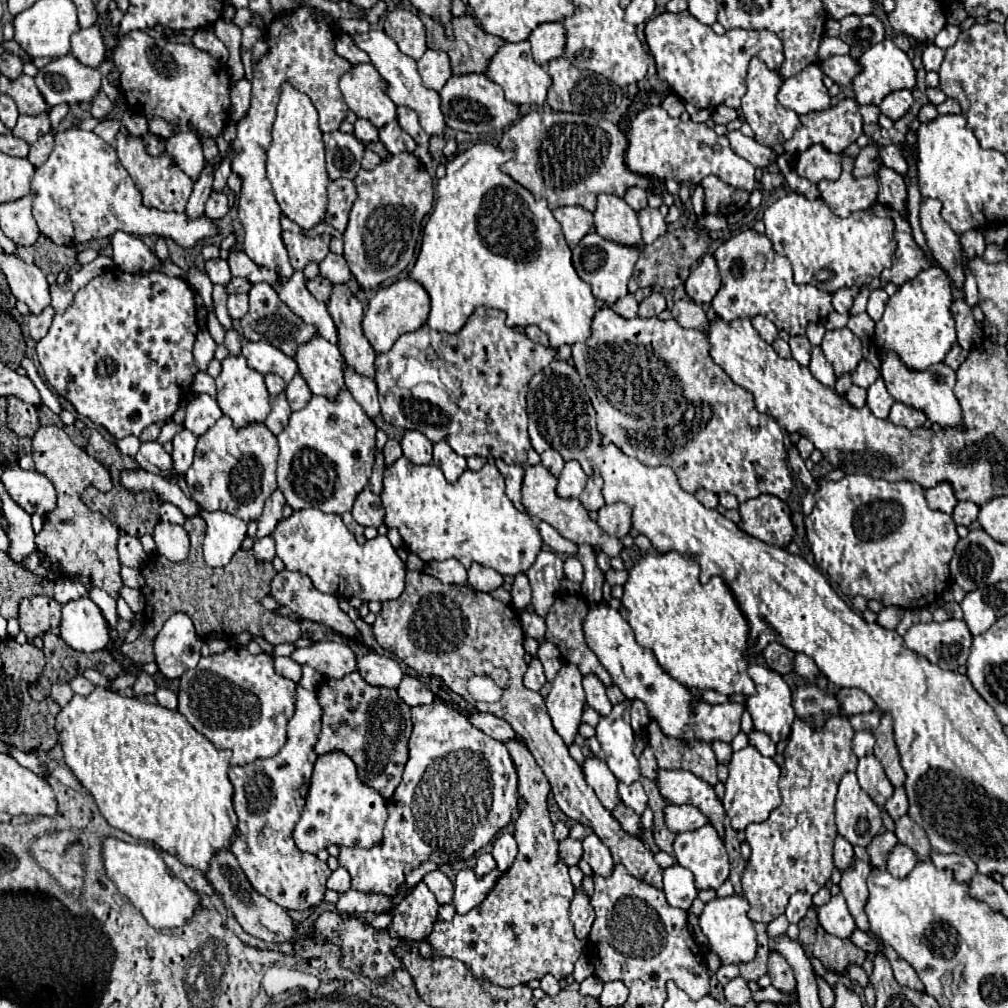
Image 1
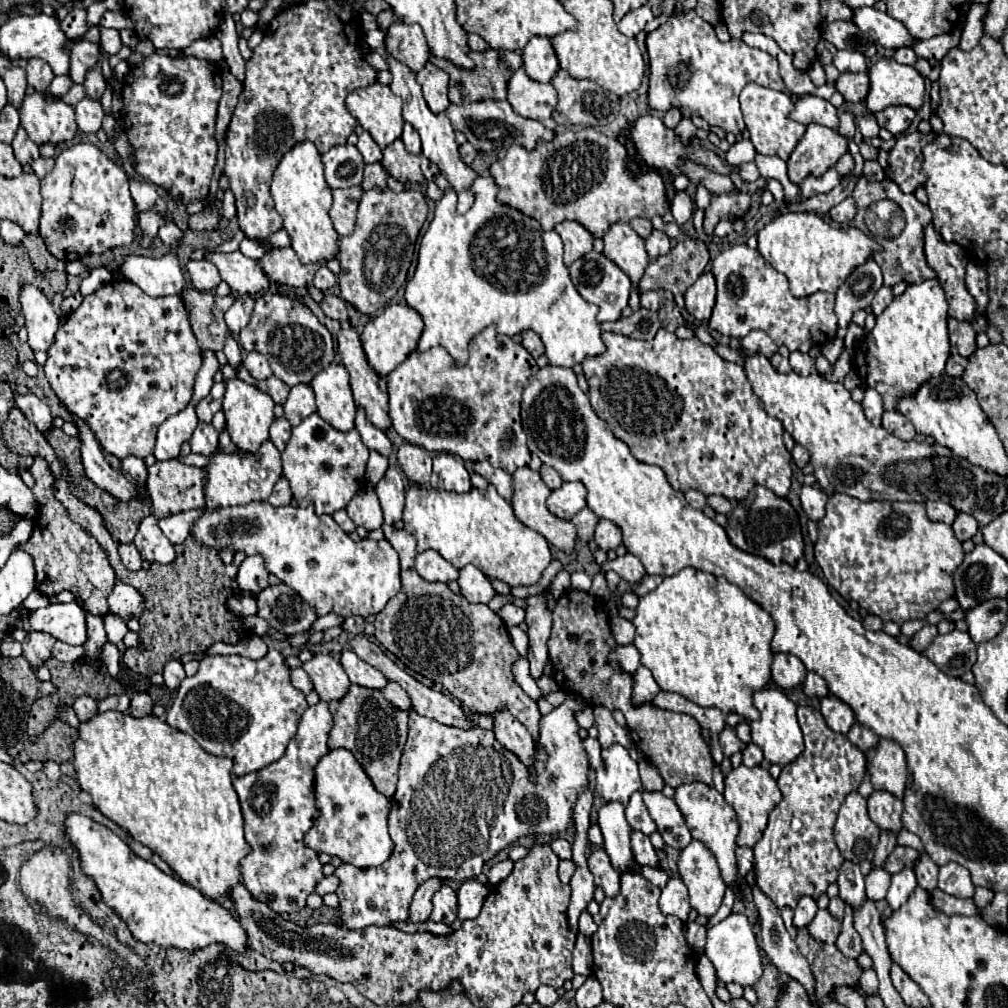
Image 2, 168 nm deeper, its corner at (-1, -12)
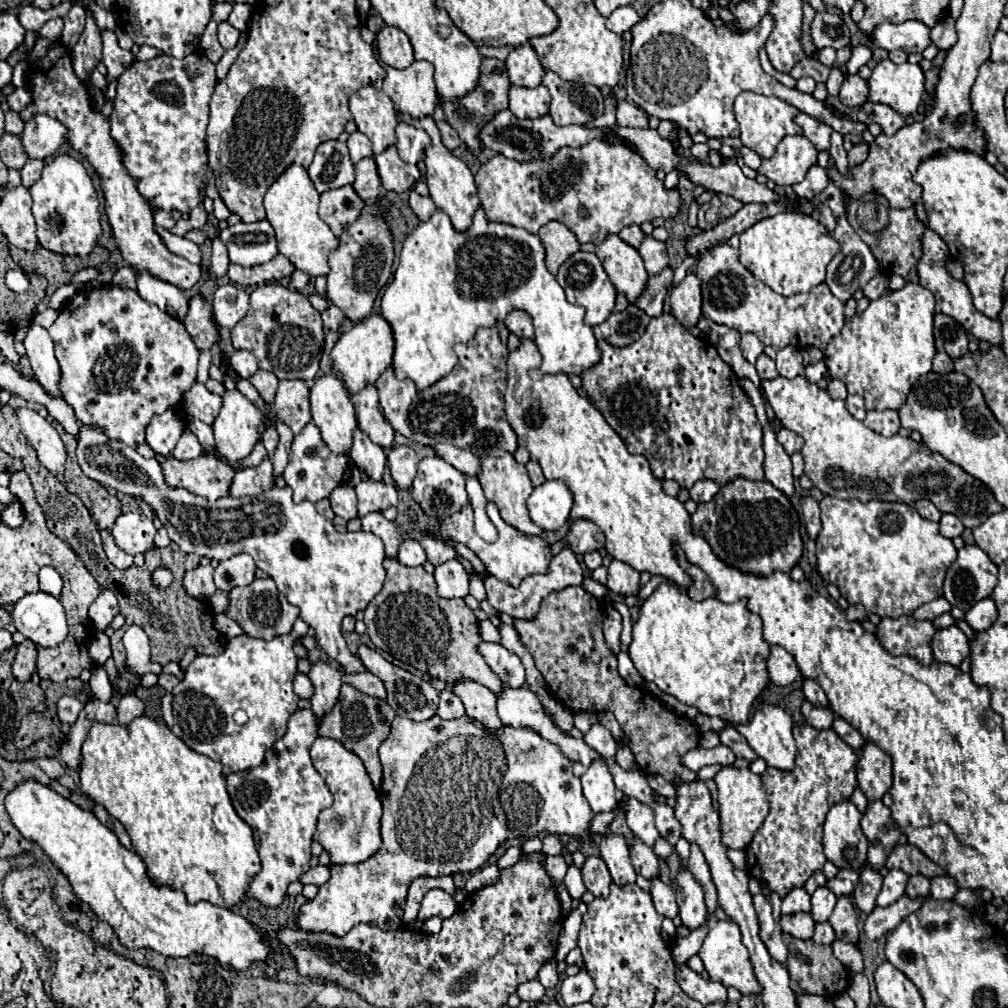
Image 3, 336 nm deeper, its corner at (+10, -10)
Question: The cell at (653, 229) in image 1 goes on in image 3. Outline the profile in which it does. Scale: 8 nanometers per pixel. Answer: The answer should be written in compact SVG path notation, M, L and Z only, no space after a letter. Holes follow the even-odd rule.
M645 237L645 241L639 247L639 255L641 255L649 275L659 275L669 265L665 243L655 241L653 237Z

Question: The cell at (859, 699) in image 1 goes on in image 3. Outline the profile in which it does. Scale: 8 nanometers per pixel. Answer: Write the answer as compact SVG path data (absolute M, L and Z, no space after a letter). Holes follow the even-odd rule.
M803 701L801 705L801 715L805 717L805 723L815 727L815 729L831 729L833 723L833 713L831 709L825 707L815 707L809 701Z

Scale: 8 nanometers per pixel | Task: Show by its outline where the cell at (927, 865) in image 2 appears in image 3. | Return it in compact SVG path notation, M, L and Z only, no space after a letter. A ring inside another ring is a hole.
M913 875L909 877L907 883L907 897L911 899L919 899L919 897L929 897L929 879L923 875Z

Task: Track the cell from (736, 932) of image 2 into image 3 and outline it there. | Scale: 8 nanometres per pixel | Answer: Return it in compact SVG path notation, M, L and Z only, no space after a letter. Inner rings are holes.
M717 921L707 933L703 947L699 951L699 957L703 959L703 965L705 965L705 969L713 981L721 981L725 987L735 987L743 995L761 993L759 981L755 979L755 973L753 973L753 967L751 967L751 961L747 955L747 947L741 941L741 931L739 931L737 923Z

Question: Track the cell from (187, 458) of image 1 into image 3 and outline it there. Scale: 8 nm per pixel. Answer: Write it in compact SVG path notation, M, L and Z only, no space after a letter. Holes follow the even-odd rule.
M169 407L163 415L155 415L145 427L145 443L157 455L171 455L181 433L185 431L185 415L179 407Z

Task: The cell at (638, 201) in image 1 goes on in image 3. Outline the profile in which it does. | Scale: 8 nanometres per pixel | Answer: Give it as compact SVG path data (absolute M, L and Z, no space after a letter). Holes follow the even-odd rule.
M629 225L629 227L625 227L625 229L621 229L621 233L619 233L619 237L627 243L627 245L631 245L631 247L639 247L641 245L641 241L645 239L645 235L643 235L643 231L639 229L639 225Z

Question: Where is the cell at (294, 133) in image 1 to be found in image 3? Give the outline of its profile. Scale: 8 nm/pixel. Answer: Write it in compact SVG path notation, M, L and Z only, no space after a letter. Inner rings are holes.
M291 165L265 193L265 211L269 223L275 229L279 241L279 253L285 255L299 271L303 271L311 279L327 275L329 271L327 257L339 245L339 239L317 215L317 207L319 207L319 193L307 175L307 169L299 165Z

